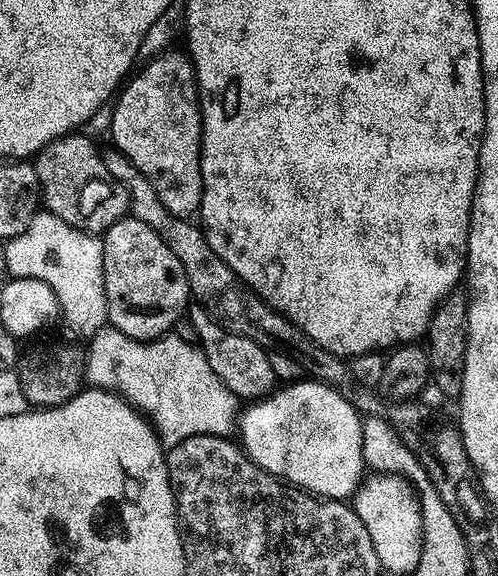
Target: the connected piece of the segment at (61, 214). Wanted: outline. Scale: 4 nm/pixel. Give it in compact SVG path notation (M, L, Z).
M75 132L52 140L33 159L36 176L41 186L41 201L49 213L64 224L82 230L85 234L101 236L112 224L127 217L130 192L124 183L108 172L103 151L93 138Z

